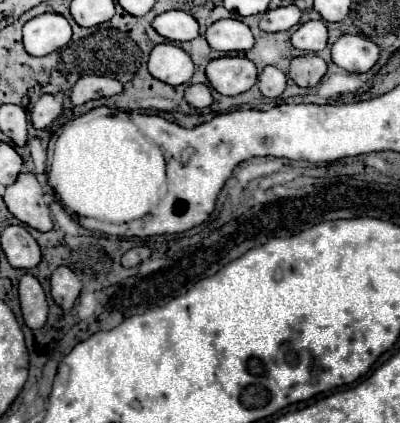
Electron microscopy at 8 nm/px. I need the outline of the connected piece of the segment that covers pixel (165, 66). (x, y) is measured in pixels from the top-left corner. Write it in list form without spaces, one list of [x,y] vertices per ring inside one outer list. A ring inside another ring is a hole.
[[[157,44],[149,56],[149,72],[157,80],[181,86],[187,84],[193,76],[193,62],[185,50],[175,44]]]

